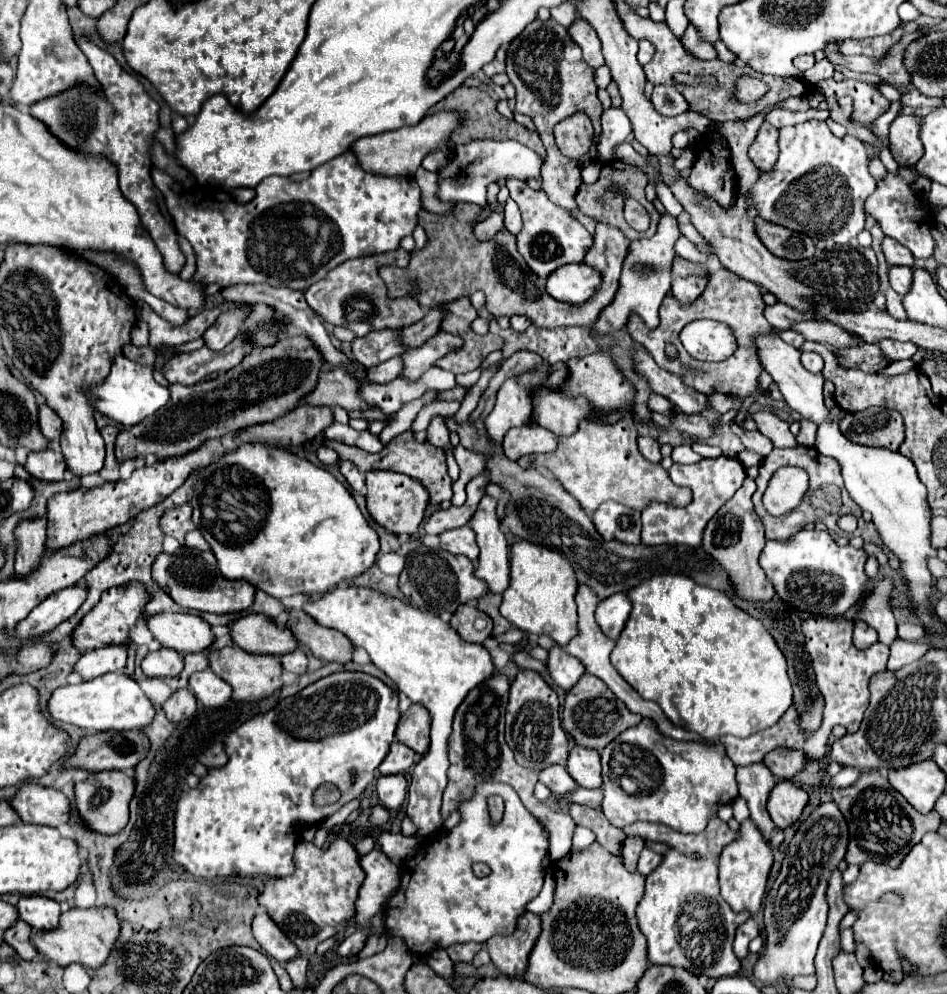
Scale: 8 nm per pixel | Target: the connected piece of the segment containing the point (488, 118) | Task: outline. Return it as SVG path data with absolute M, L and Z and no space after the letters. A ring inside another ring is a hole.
M463 84L461 88L453 90L449 96L445 96L441 102L437 102L437 104L429 110L429 114L441 112L441 110L457 112L457 114L463 118L461 126L457 126L457 128L451 132L451 136L449 136L451 144L455 144L455 146L467 144L467 142L473 142L473 140L483 140L483 138L487 138L487 140L507 140L507 138L511 140L511 138L517 138L521 144L525 144L527 148L531 148L533 152L537 152L537 154L545 160L545 148L543 148L543 142L541 142L539 134L527 130L525 126L517 124L515 120L507 120L505 116L501 116L501 114L497 112L497 102L495 102L487 92L483 92L483 90L479 90L479 88L469 88L469 86Z

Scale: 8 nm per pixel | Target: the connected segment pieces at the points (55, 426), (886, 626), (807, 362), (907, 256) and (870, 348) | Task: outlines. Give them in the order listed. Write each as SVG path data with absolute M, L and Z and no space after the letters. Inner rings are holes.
M47 404L39 406L39 428L41 428L43 436L47 436L51 440L51 446L57 446L63 424L61 424L61 418Z
M889 578L879 580L875 586L875 592L865 600L865 606L861 606L857 612L857 620L865 620L869 626L873 626L879 634L879 642L885 642L885 644L891 644L897 638L897 624L895 624L893 612L887 606L891 588L893 588L893 582Z
M807 352L807 354L801 354L801 362L807 370L811 372L821 372L823 370L823 358L815 352Z
M885 236L883 242L881 242L881 250L883 250L885 260L887 260L889 266L891 264L897 264L897 266L913 266L915 264L915 258L911 256L911 252L893 238Z
M859 338L859 346L839 350L837 356L839 356L839 364L871 374L887 366L887 360L883 360L883 352L879 352L879 346L867 344L861 338Z

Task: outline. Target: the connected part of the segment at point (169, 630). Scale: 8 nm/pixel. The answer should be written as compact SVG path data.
M163 612L147 616L147 628L155 636L155 640L161 642L161 646L173 648L181 654L201 652L213 642L211 626L195 614Z

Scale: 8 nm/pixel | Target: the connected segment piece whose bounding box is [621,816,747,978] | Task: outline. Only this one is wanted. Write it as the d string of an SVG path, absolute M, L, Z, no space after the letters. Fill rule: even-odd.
M711 818L707 822L707 828L699 834L679 834L665 824L655 824L655 822L633 822L621 828L625 836L639 836L643 840L655 840L665 846L669 846L669 852L663 854L661 864L655 868L645 878L645 896L637 906L637 918L639 918L639 928L647 936L649 942L649 962L651 964L669 964L669 966L681 966L687 970L693 970L695 974L707 974L711 978L721 978L721 976L735 976L741 968L739 958L735 956L731 944L733 936L739 924L743 924L747 918L731 912L729 904L719 896L719 882L717 882L717 872L719 872L719 854L721 850L735 842L739 838L739 832L729 830L727 822L721 818ZM687 854L699 854L697 860L691 860Z

